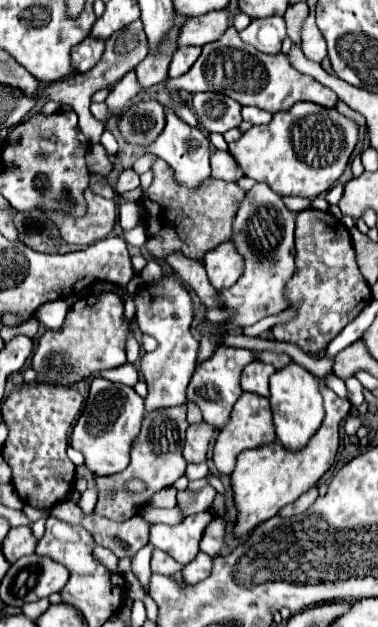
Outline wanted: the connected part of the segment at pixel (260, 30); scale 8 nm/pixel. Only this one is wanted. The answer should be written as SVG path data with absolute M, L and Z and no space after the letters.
M267 17L267 19L255 19L249 23L247 29L243 29L241 39L255 49L263 53L279 53L281 43L285 39L285 21L281 17Z

